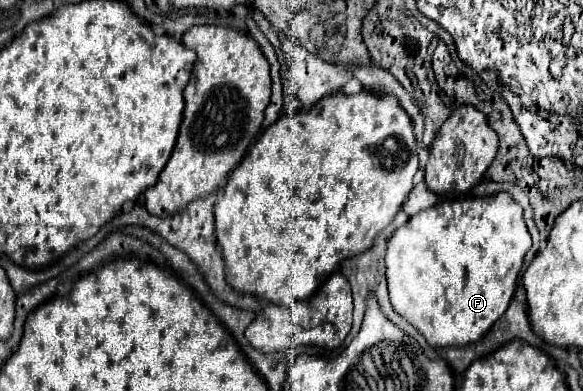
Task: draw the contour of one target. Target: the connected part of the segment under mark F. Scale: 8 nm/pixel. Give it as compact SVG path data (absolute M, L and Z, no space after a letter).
M509 192L493 196L465 198L455 202L439 202L429 210L421 210L399 226L387 242L387 286L393 310L405 318L427 340L429 346L467 346L481 340L511 304L523 256L531 248L531 236L523 220L523 208Z

